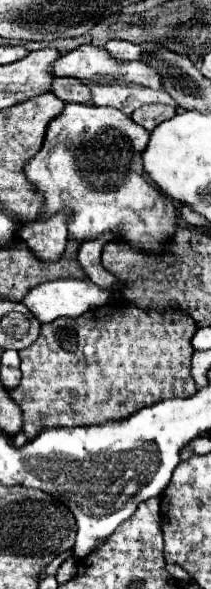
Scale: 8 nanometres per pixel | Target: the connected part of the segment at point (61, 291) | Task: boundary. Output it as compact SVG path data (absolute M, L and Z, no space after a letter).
M57 280L57 282L45 282L35 286L25 298L23 304L35 314L35 318L45 324L59 316L81 316L83 312L107 304L107 290L95 286L91 280Z

